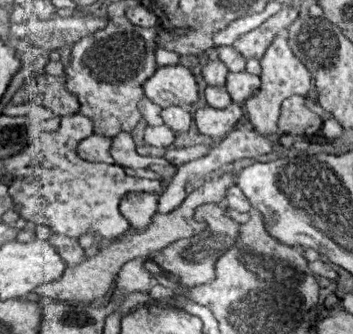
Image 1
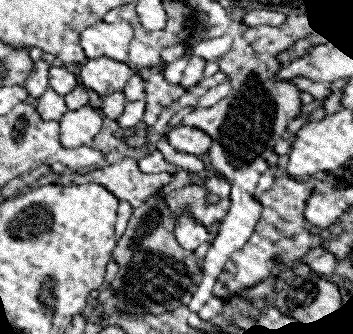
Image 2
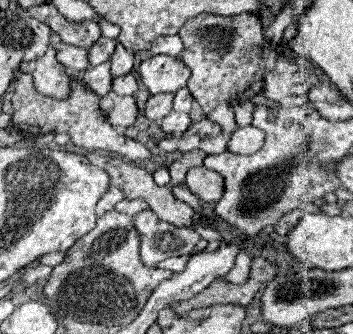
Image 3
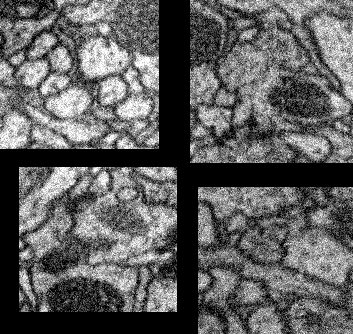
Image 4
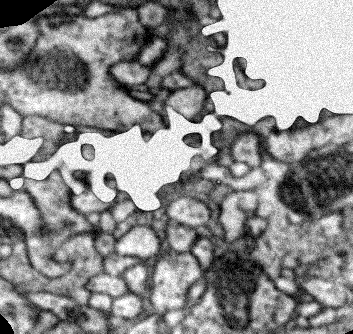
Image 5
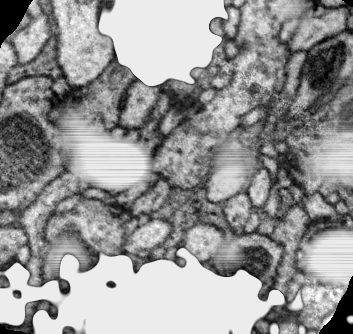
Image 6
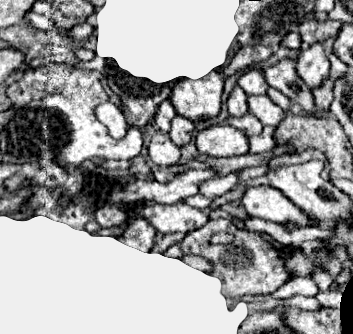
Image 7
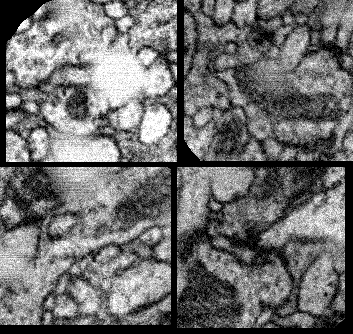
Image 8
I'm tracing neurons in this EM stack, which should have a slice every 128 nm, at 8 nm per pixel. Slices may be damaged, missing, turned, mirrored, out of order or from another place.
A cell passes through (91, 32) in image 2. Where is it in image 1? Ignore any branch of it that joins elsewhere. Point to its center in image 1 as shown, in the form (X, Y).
(163, 58)

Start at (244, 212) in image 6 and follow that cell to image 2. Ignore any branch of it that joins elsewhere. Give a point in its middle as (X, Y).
(113, 105)

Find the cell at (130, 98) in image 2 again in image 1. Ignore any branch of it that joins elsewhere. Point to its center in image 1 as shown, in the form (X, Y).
(151, 114)

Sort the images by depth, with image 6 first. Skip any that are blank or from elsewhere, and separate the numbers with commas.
6, 8, 5, 7, 4, 1, 3, 2

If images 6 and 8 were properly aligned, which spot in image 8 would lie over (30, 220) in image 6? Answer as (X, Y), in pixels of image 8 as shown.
(336, 147)

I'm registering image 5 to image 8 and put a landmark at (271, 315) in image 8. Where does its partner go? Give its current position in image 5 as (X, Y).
(81, 7)

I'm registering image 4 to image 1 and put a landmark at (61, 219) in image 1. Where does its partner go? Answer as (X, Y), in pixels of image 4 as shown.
(275, 213)

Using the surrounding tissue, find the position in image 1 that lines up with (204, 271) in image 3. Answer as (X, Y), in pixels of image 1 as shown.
(147, 288)

